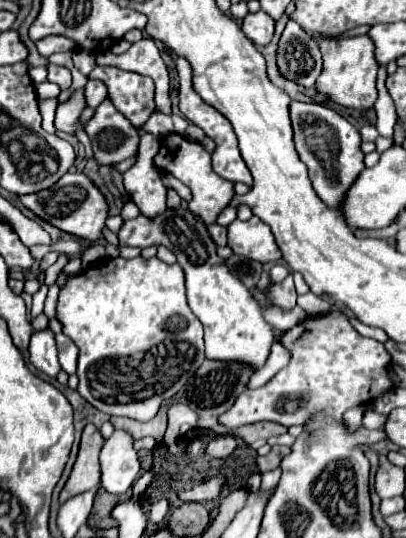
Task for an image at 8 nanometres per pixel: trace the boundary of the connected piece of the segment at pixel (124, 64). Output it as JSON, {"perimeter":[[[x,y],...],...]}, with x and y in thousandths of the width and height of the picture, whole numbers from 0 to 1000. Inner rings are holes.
{"perimeter":[[[350,71],[345,78],[325,82],[320,93],[305,100],[276,100],[271,93],[256,93],[236,100],[236,119],[241,123],[286,123],[296,130],[335,134],[350,141],[369,141],[384,160],[384,204],[399,212],[424,212],[419,208],[419,175],[414,175],[414,130],[409,119],[369,71]]]}

